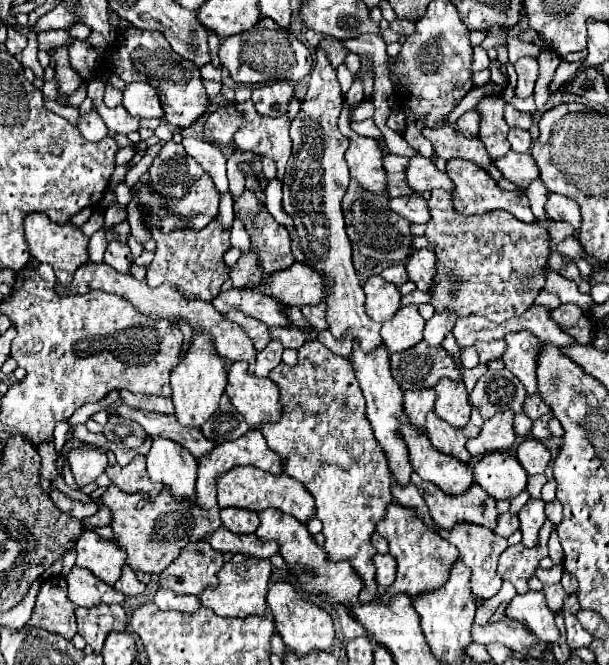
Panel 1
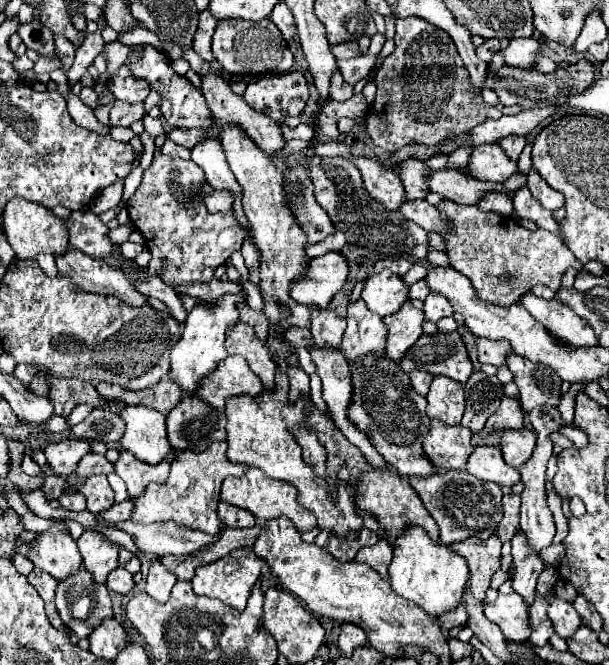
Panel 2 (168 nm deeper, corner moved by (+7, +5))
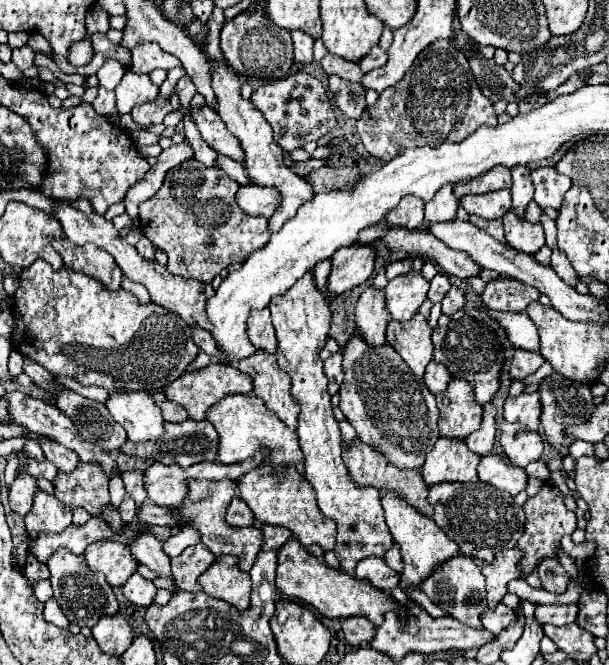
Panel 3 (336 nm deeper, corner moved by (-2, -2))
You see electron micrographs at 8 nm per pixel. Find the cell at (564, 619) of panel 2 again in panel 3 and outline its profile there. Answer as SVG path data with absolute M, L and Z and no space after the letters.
M538 605L536 619L538 623L550 623L554 627L566 627L576 623L578 605Z

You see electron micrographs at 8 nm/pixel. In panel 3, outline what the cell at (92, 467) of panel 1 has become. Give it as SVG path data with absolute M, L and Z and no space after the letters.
M40 441L40 447L42 447L46 459L52 461L62 473L72 473L80 463L80 457L64 445L56 445L56 443L50 443L50 441Z

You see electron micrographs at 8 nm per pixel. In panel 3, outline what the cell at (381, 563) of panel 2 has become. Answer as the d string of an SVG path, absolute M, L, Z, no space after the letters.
M368 557L356 565L358 579L368 579L374 587L390 591L398 585L398 575L384 563L382 557Z

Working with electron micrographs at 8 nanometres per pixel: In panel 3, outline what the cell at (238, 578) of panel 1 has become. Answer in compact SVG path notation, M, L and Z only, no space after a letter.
M222 555L200 577L202 591L210 597L224 599L244 611L250 605L250 573L242 573L234 555Z

